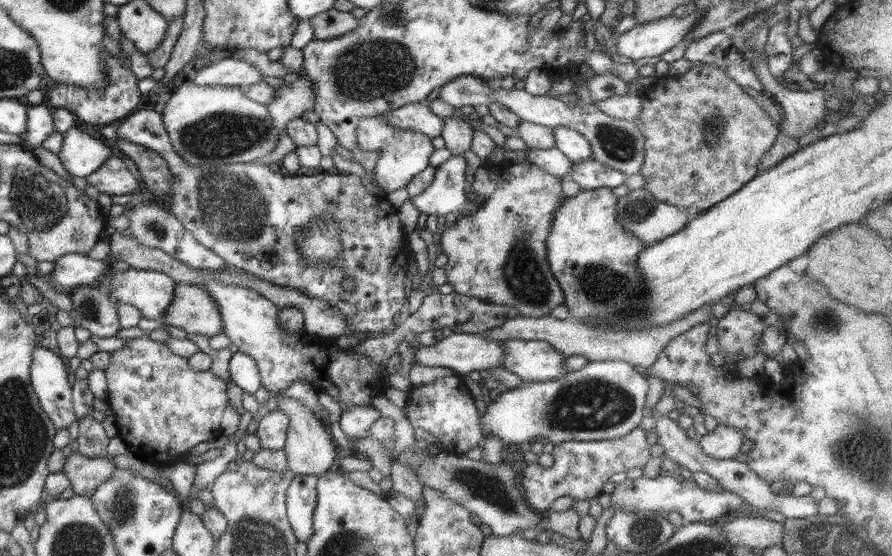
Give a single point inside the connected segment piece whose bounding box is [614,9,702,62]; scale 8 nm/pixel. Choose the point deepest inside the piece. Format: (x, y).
(649, 39)

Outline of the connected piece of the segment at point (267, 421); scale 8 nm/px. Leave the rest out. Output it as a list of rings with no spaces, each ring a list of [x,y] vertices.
[[[271,406],[271,410],[264,412],[264,416],[259,420],[254,434],[259,438],[261,449],[282,450],[288,426],[286,416]]]

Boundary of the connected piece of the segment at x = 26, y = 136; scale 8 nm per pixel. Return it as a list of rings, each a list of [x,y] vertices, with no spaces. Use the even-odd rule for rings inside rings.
[[[45,104],[29,106],[27,112],[27,126],[22,135],[27,150],[37,148],[41,142],[55,131],[52,123],[52,112]]]

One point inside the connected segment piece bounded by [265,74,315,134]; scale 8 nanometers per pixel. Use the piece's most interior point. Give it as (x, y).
(289, 100)

